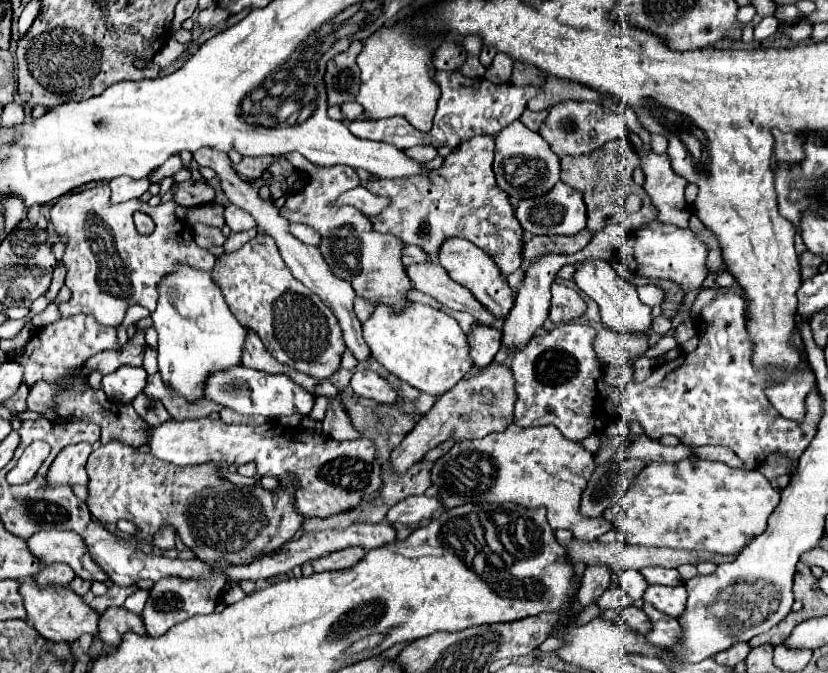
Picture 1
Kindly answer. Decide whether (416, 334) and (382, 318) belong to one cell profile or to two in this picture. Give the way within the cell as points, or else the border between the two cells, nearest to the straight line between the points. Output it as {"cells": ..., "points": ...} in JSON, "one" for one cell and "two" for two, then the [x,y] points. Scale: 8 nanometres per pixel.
{"cells":"one","points":[[399,328]]}

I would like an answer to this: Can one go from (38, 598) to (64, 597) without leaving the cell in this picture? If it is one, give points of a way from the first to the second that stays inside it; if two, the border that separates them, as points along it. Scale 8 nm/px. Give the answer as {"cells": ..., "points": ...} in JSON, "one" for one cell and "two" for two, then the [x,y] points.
{"cells":"one","points":[[51,594]]}

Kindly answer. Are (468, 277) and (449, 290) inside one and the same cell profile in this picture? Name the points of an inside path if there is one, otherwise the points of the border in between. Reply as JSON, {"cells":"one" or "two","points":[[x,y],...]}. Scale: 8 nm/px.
{"cells":"two","points":[[439,263],[453,281],[467,288],[473,294],[473,297],[478,299],[479,303],[501,323]]}

